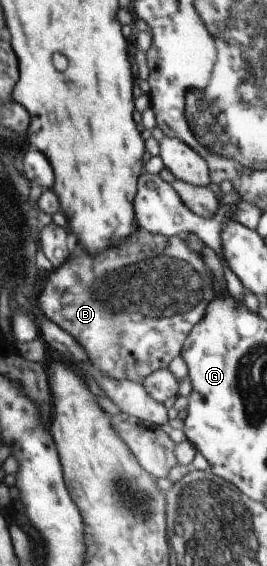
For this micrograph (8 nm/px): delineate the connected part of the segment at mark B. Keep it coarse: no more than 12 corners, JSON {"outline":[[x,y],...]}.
{"outline":[[143,228],[54,268],[39,309],[111,379],[168,369],[215,294]]}

